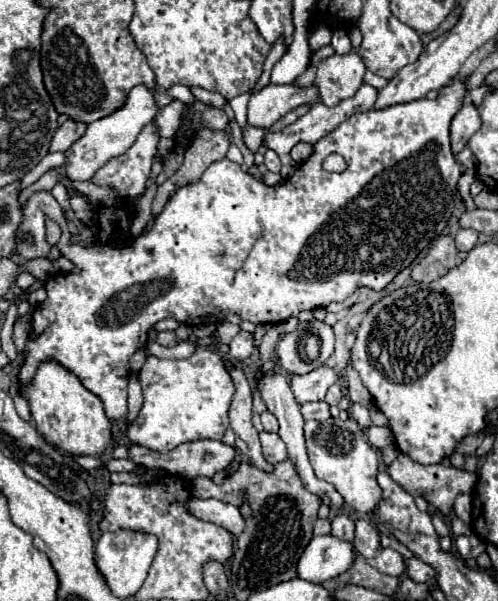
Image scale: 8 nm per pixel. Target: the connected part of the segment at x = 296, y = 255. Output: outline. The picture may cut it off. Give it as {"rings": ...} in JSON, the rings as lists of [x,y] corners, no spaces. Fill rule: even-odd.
{"rings":[[[456,77],[452,83],[444,85],[438,91],[436,99],[426,99],[424,97],[424,99],[418,99],[418,101],[392,105],[392,107],[386,107],[386,109],[380,109],[380,111],[370,109],[366,113],[354,113],[352,117],[348,117],[348,121],[340,123],[330,135],[322,137],[314,145],[312,157],[308,157],[308,161],[304,161],[304,165],[300,165],[296,169],[292,179],[286,179],[276,187],[270,187],[270,185],[254,179],[250,173],[244,173],[238,163],[222,159],[222,161],[210,165],[204,171],[200,181],[178,189],[170,197],[170,201],[166,203],[164,211],[154,219],[154,225],[148,227],[146,235],[142,233],[128,247],[112,247],[110,243],[98,243],[98,245],[92,245],[92,247],[82,247],[78,243],[70,243],[68,235],[62,235],[64,239],[60,239],[58,249],[74,265],[80,263],[78,265],[80,273],[78,275],[72,275],[72,273],[56,275],[46,283],[48,297],[32,313],[32,331],[28,335],[26,349],[24,349],[26,359],[24,359],[24,363],[20,365],[20,369],[16,373],[20,393],[24,393],[24,389],[32,383],[32,379],[34,379],[34,375],[36,375],[36,371],[38,371],[42,361],[56,361],[62,367],[66,367],[70,373],[74,373],[90,393],[100,397],[100,401],[104,403],[106,415],[110,419],[122,419],[124,421],[126,413],[128,413],[128,401],[126,401],[126,383],[128,383],[128,373],[130,373],[128,359],[132,357],[134,351],[142,349],[146,345],[146,335],[148,335],[148,331],[152,329],[152,325],[156,321],[162,321],[166,317],[174,317],[176,321],[194,327],[194,325],[204,325],[204,323],[220,323],[230,313],[236,313],[242,321],[252,321],[256,325],[258,323],[274,325],[274,323],[286,321],[288,317],[298,317],[300,311],[312,311],[316,307],[326,307],[332,301],[344,301],[358,287],[368,287],[368,289],[374,289],[374,291],[384,289],[402,269],[406,269],[418,257],[418,253],[422,249],[426,249],[430,245],[432,239],[436,239],[442,233],[442,229],[446,227],[446,223],[448,223],[448,219],[450,219],[450,215],[454,211],[456,181],[462,175],[462,165],[454,159],[454,155],[450,151],[450,121],[460,111],[466,93],[468,93],[466,77]],[[330,153],[338,153],[338,155],[344,157],[346,169],[342,173],[328,173],[328,171],[322,169],[322,161]]]}

